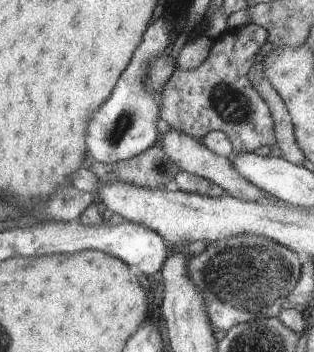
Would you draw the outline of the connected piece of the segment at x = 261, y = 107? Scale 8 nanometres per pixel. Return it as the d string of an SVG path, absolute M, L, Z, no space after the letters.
M248 24L229 29L222 38L213 42L209 56L198 69L184 71L178 69L163 88L162 117L172 129L203 139L211 131L225 133L236 154L254 152L260 147L273 147L278 143L277 130L274 128L273 113L262 95L254 88L250 74L255 64L260 62L260 50L268 43L269 33L257 24Z

